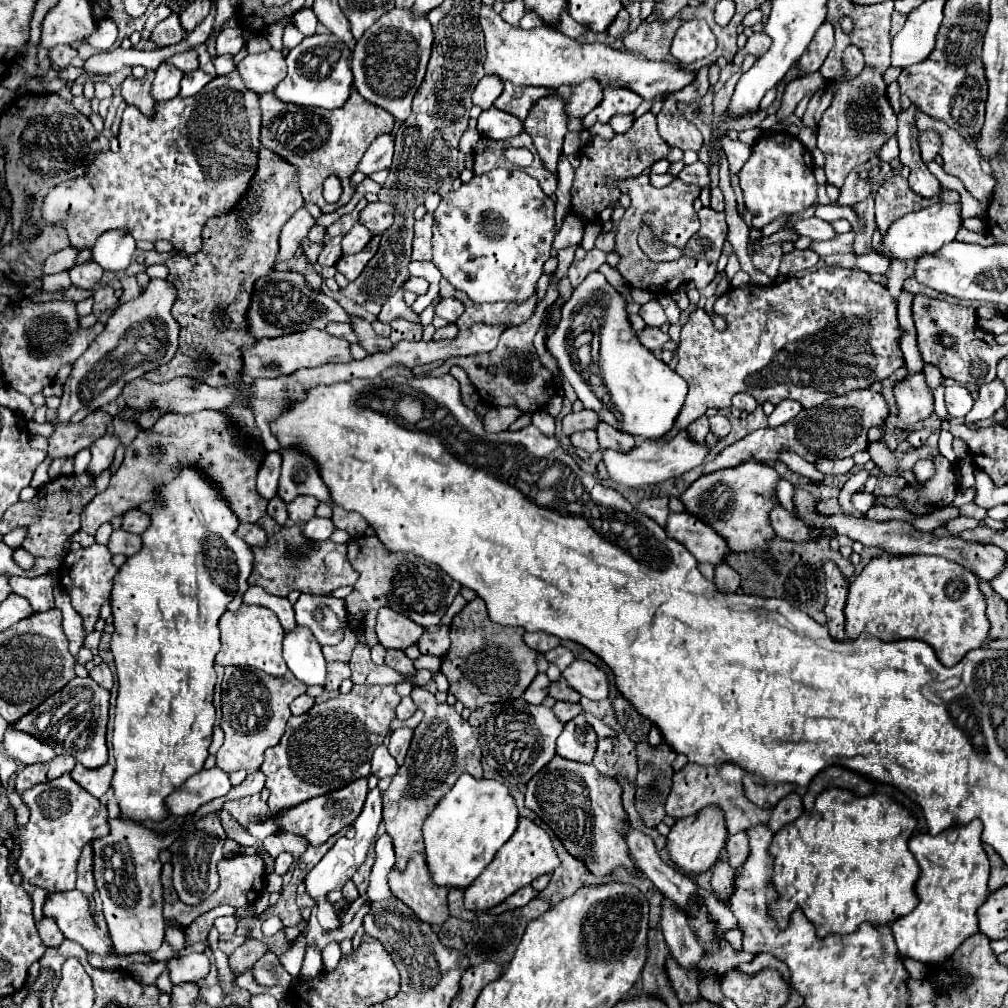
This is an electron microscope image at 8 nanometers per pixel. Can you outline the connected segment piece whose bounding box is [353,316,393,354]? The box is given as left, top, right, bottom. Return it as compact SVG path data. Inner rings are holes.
M353 316L353 320L357 320L355 334L359 336L361 346L363 346L369 354L375 354L375 352L389 352L389 350L393 350L393 342L391 342L389 338L379 338L367 320L357 318L357 316Z

